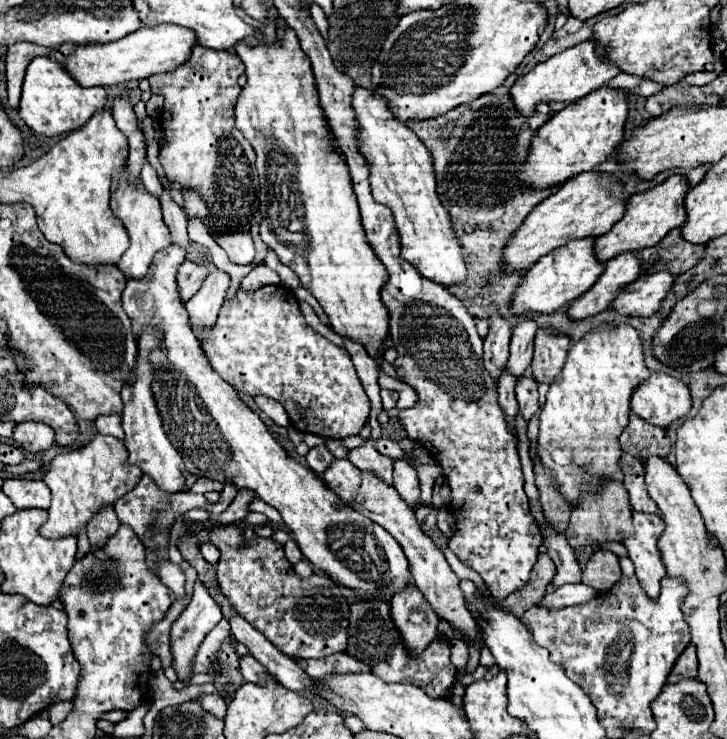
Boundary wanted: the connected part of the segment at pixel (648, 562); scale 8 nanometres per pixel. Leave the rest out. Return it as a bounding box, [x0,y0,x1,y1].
[624,511,666,599]

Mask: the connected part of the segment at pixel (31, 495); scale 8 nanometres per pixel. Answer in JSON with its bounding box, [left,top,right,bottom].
[2,479,50,509]

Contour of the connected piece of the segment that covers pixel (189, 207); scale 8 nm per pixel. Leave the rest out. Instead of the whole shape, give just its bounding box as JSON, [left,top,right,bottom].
[182,191,208,225]

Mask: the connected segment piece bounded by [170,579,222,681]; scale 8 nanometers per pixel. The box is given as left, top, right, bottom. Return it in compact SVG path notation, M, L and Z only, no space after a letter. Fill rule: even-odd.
M196 579L192 599L182 611L182 615L174 621L170 633L172 655L174 655L172 667L176 669L180 681L190 677L188 671L192 667L192 659L198 651L198 645L206 637L206 633L216 627L220 619L222 619L222 609L220 605L216 605L216 597L212 597L210 589L200 579Z

